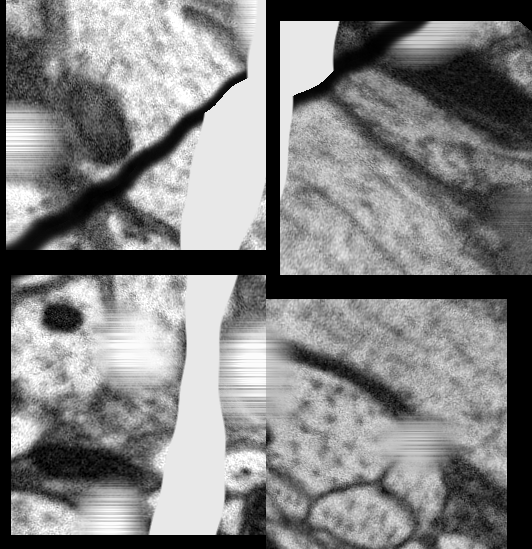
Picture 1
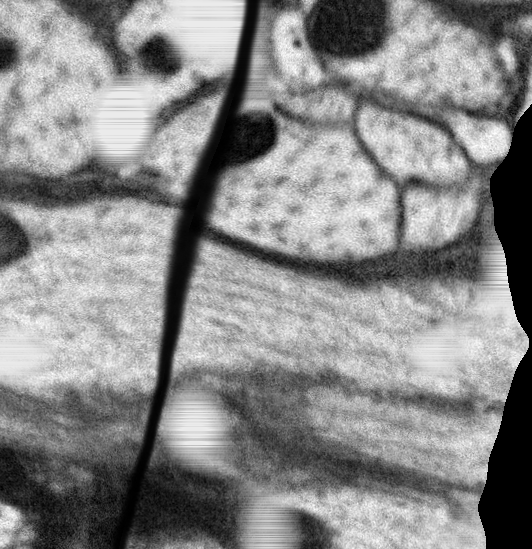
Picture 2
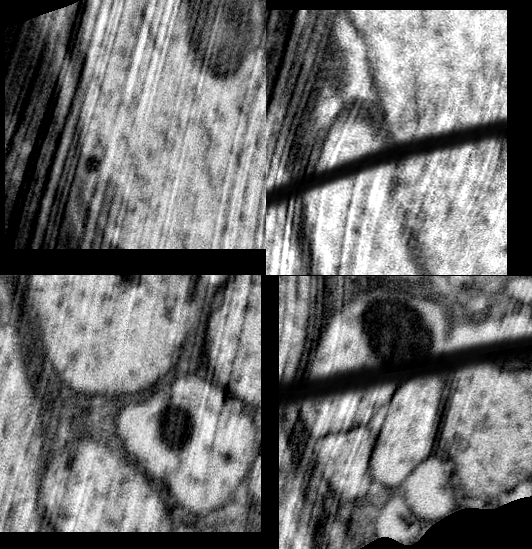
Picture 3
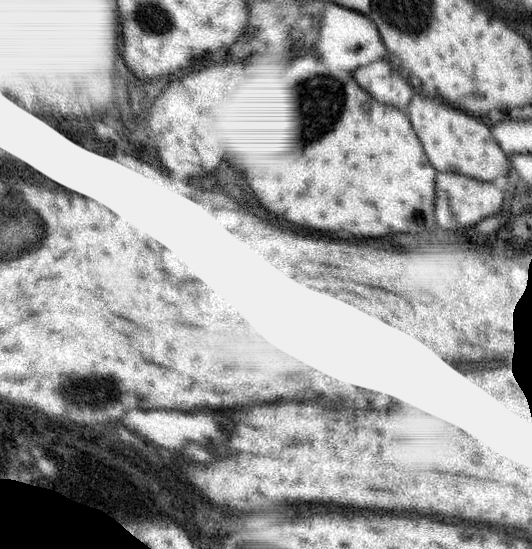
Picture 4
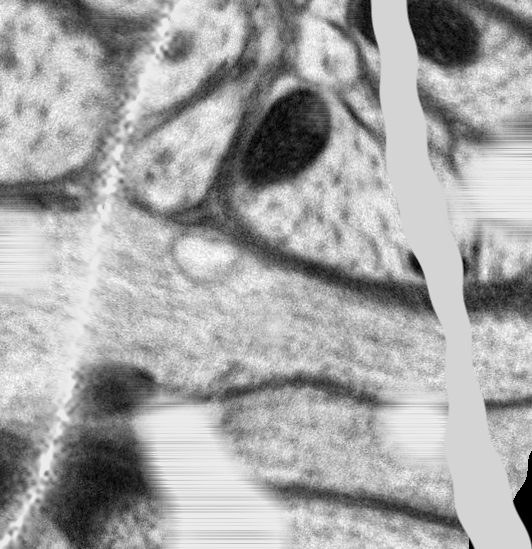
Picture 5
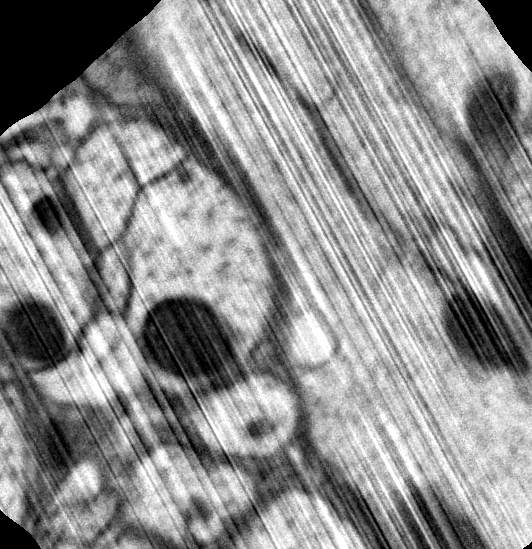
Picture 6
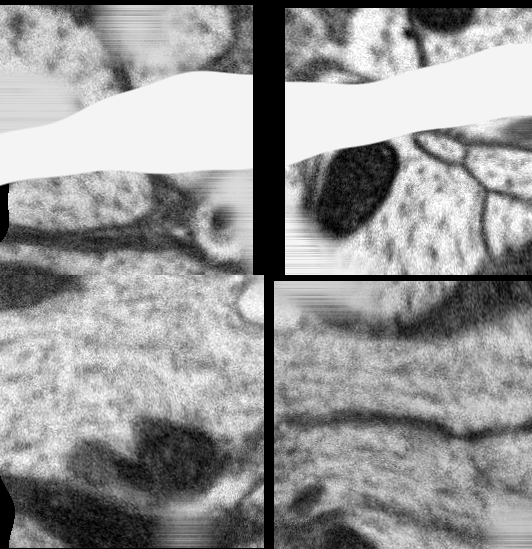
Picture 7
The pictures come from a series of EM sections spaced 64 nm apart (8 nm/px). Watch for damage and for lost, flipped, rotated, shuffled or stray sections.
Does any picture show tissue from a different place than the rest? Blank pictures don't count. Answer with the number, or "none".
none

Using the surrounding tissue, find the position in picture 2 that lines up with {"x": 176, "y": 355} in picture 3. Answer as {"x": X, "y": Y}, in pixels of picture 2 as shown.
{"x": 91, "y": 37}

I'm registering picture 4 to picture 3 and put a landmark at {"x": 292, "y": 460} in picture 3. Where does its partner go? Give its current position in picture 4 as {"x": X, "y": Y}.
{"x": 451, "y": 250}

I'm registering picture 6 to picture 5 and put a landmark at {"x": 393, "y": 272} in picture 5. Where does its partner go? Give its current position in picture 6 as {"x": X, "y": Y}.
{"x": 212, "y": 189}

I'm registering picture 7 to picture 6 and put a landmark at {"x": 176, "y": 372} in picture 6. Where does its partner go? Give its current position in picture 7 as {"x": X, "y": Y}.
{"x": 342, "y": 155}

